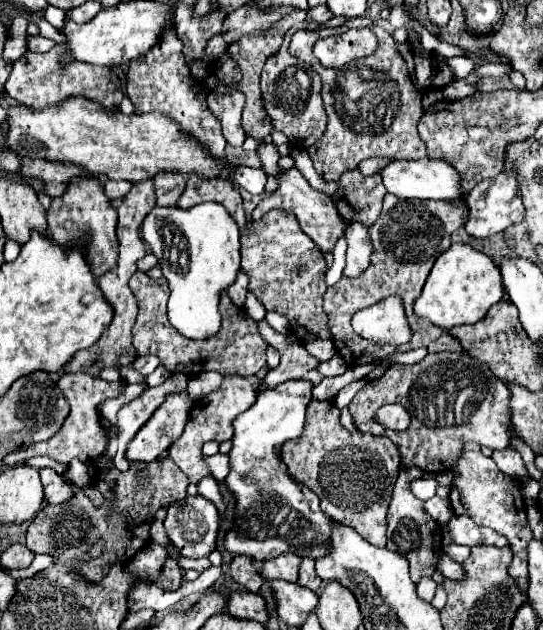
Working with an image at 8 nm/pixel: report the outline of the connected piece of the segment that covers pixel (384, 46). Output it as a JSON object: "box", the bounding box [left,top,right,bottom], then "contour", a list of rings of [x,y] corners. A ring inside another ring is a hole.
{"box":[290,17,426,181],"contour":[[[355,17],[355,18],[352,18],[352,19],[349,19],[349,20],[347,20],[347,21],[346,21],[346,22],[345,22],[345,23],[344,23],[344,24],[343,24],[343,25],[342,25],[342,26],[341,26],[341,27],[338,27],[338,28],[337,28],[337,29],[336,29],[336,31],[335,31],[335,32],[334,32],[334,30],[332,30],[332,31],[330,31],[330,29],[306,29],[306,31],[296,31],[296,33],[294,33],[294,35],[292,35],[292,41],[290,41],[290,55],[292,55],[292,57],[298,57],[298,59],[300,59],[300,61],[304,61],[304,63],[308,63],[308,65],[310,65],[310,67],[312,67],[312,69],[314,69],[314,71],[318,71],[318,73],[320,73],[320,77],[322,77],[322,99],[324,99],[324,107],[326,107],[326,115],[328,115],[328,129],[326,129],[326,133],[324,133],[324,137],[322,137],[322,139],[320,139],[320,141],[318,141],[318,143],[316,143],[316,145],[314,145],[314,147],[312,147],[312,149],[310,149],[310,157],[312,157],[312,163],[314,163],[314,169],[316,169],[316,171],[318,171],[318,173],[320,173],[320,175],[322,175],[322,177],[324,177],[324,179],[326,179],[326,181],[338,181],[338,179],[340,179],[340,177],[342,177],[342,173],[346,173],[346,171],[350,171],[350,169],[356,169],[356,165],[358,165],[358,163],[360,163],[360,161],[362,161],[362,159],[368,159],[368,157],[384,157],[384,159],[410,159],[410,161],[416,161],[416,159],[424,159],[424,157],[426,157],[426,145],[424,145],[424,143],[422,143],[422,139],[420,139],[420,135],[418,135],[418,131],[416,131],[416,123],[418,123],[418,119],[420,119],[420,117],[422,117],[422,113],[424,113],[424,111],[422,111],[422,93],[420,93],[420,91],[418,91],[418,89],[416,89],[416,85],[414,85],[414,65],[412,65],[412,61],[414,61],[414,55],[412,55],[412,51],[410,51],[410,47],[408,47],[408,45],[406,45],[406,43],[404,43],[404,45],[402,45],[402,43],[396,43],[396,41],[394,41],[394,39],[392,39],[392,35],[390,35],[390,33],[388,33],[388,31],[386,31],[386,29],[384,29],[384,27],[378,27],[378,25],[374,25],[374,23],[372,23],[372,25],[370,25],[370,24],[371,24],[371,20],[370,20],[370,19],[368,19],[368,18],[366,18],[366,17]],[[369,25],[370,25],[370,29],[372,29],[372,33],[374,33],[374,35],[376,35],[376,37],[378,37],[378,49],[376,49],[376,53],[372,53],[372,55],[370,55],[370,57],[362,57],[362,59],[358,59],[358,61],[352,61],[352,63],[350,63],[350,65],[344,65],[344,67],[342,67],[342,69],[324,69],[324,67],[322,67],[322,65],[320,65],[320,63],[318,63],[318,61],[316,61],[316,59],[314,59],[314,55],[312,55],[312,45],[314,45],[314,43],[316,43],[316,41],[318,41],[318,37],[328,37],[328,35],[330,35],[330,33],[334,33],[334,35],[336,35],[336,34],[342,34],[342,33],[344,33],[344,32],[346,32],[346,31],[348,31],[348,30],[349,30],[349,29],[351,29],[351,28],[364,28],[364,27],[368,27],[368,26],[369,26]]]}

